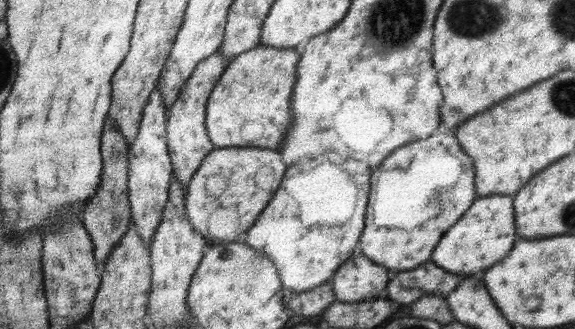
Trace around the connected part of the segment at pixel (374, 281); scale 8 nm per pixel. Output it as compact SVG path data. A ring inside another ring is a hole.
M358 256L348 260L338 270L338 276L334 276L334 292L335 296L338 296L338 301L357 303L368 298L374 299L374 296L384 296L382 292L389 288L388 282L388 268L374 264L366 256Z

